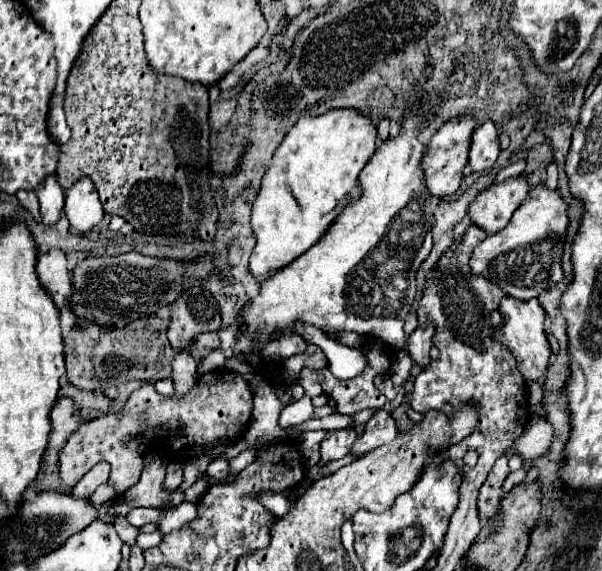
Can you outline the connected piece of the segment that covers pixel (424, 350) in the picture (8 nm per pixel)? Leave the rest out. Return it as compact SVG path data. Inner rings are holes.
M425 324L425 326L419 326L407 338L407 352L421 366L427 366L429 364L429 350L433 346L433 342L431 342L433 334L435 334L435 326L433 324Z

